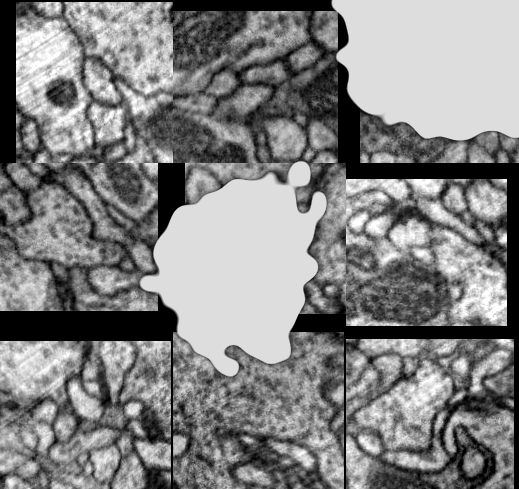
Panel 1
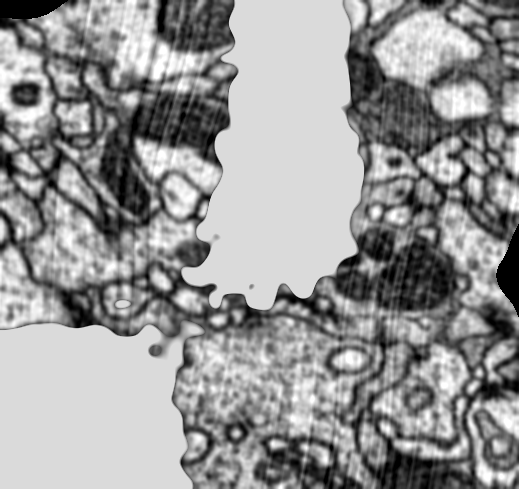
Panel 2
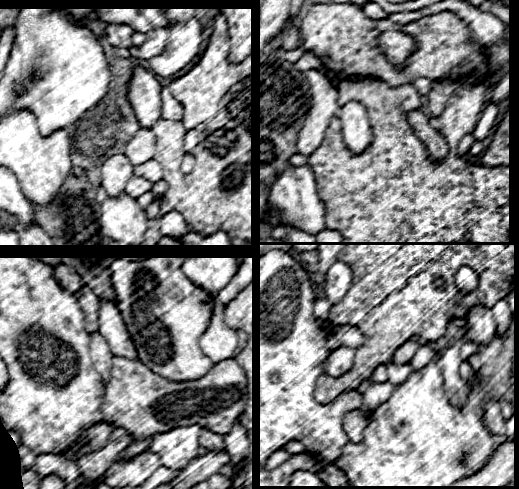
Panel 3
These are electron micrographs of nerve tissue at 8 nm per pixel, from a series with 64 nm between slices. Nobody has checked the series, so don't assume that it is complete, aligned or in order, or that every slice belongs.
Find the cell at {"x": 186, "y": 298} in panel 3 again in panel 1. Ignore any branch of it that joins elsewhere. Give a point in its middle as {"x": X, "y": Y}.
{"x": 218, "y": 162}

